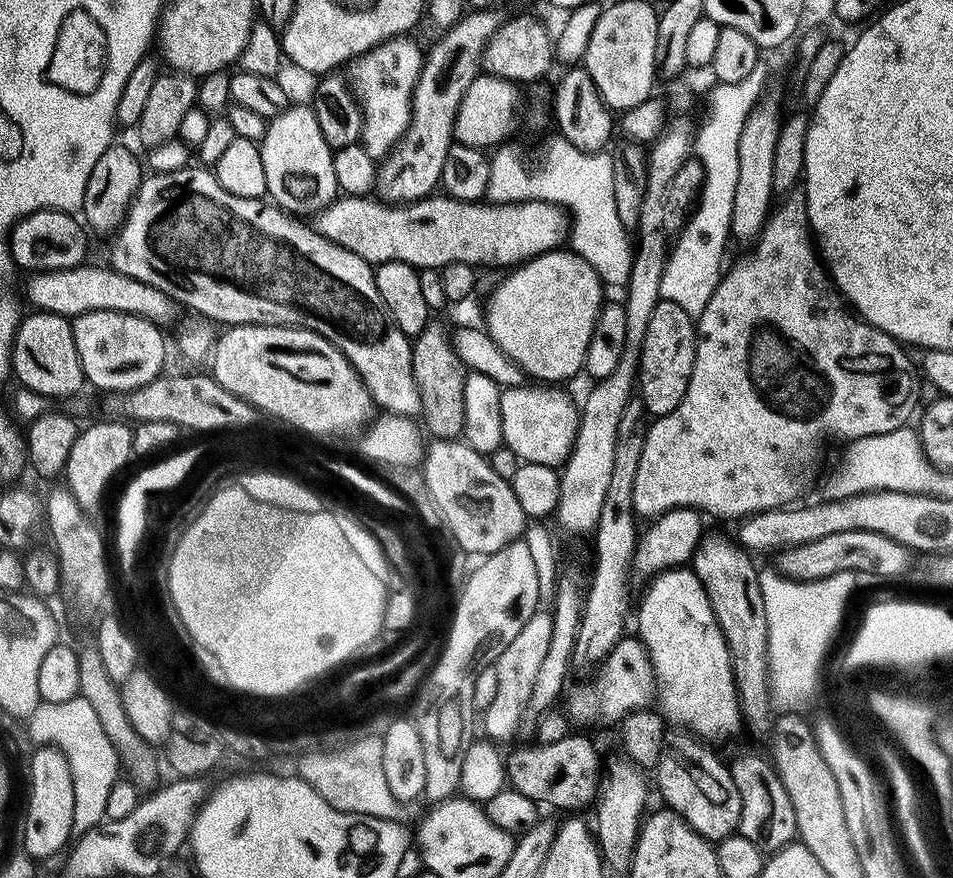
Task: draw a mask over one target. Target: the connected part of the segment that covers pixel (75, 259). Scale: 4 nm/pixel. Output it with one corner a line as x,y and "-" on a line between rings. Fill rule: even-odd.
60,209
36,211
23,217
13,226
8,239
15,265
26,272
57,272
60,269
76,268
85,261
86,233
81,221
71,213

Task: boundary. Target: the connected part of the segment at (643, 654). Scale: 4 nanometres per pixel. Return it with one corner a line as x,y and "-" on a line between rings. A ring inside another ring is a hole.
628,634
616,643
614,650
611,651
605,660
601,660
595,669
596,677
588,680
585,684
580,684
572,693
569,691
568,708
566,707
566,715
573,725
576,724
612,724
629,716
632,712
637,712
643,708
649,707
657,699
658,685
656,675
652,669
652,663
648,657
648,651
644,648
644,643
635,635

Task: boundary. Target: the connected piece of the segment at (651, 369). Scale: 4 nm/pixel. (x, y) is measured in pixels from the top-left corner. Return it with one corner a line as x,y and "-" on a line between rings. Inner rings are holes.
661,298
654,306
652,313
646,316
648,325
644,328
644,345
640,348
640,376
638,372
638,400
644,403
649,417
665,416
682,402
682,394
686,394
686,386
690,386
690,374
694,370
694,354
696,353
696,325
694,317
678,302
670,302

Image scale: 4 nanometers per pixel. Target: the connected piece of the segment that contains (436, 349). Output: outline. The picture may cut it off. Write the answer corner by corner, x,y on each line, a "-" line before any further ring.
436,318
429,319
425,328
421,330
419,336
415,337
412,345
412,373
414,382
418,386
420,395
420,411
422,413
422,424
425,429
436,432
432,434
460,434
464,431
466,422
466,406
462,403
464,391
466,391
466,378
468,377
468,367
458,358
456,345
452,343
452,332
442,321

